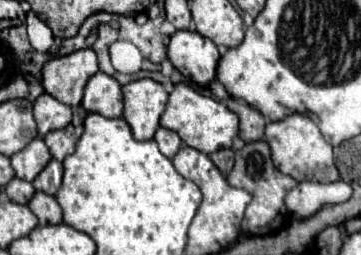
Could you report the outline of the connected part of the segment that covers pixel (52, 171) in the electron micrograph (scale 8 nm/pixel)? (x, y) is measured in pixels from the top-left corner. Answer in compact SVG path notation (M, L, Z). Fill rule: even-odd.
M51 160L43 172L33 180L33 186L45 194L55 194L61 186L61 180L63 180L63 164L59 160Z

